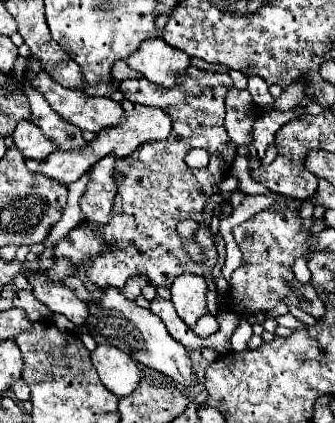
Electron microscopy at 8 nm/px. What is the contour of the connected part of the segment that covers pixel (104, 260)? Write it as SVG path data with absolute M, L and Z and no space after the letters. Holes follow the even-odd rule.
M195 67L187 69L187 75L179 79L179 87L175 89L155 85L145 77L123 81L121 91L125 99L142 105L157 105L169 113L177 125L165 141L143 143L139 149L135 149L135 153L117 161L117 195L113 199L111 221L95 227L91 227L91 223L81 223L79 227L71 229L69 235L57 241L53 247L53 257L69 259L73 265L85 265L85 259L91 259L91 263L85 265L85 273L89 281L99 287L123 287L135 273L147 275L155 287L169 287L181 273L207 275L217 261L211 231L203 223L205 201L215 193L211 191L211 171L219 173L229 169L237 151L223 125L225 93L229 87L233 87L229 73L207 73ZM193 147L207 149L209 165L205 169L191 169L185 165L185 155ZM183 219L195 219L201 225L193 241L203 249L203 263L191 261L183 247L183 239L177 233L177 223Z

